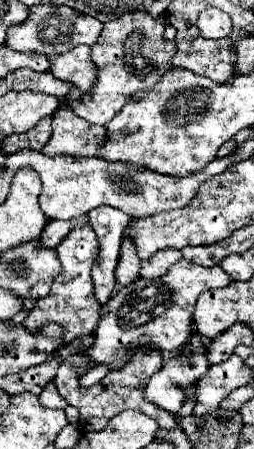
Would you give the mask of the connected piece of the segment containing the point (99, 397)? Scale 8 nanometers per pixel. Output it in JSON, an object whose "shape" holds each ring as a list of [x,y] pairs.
{"shape":[[[135,351],[135,355],[131,355],[131,361],[119,369],[119,371],[111,371],[109,375],[105,375],[103,383],[93,385],[93,387],[81,387],[79,385],[79,369],[81,367],[93,367],[93,361],[85,355],[73,354],[65,359],[55,378],[55,383],[59,387],[59,395],[63,395],[63,399],[79,409],[79,425],[83,429],[93,429],[99,431],[107,425],[107,419],[115,417],[117,413],[125,411],[125,409],[135,409],[141,411],[149,417],[153,417],[159,423],[159,427],[163,429],[171,429],[173,427],[173,415],[169,411],[163,411],[159,405],[143,399],[143,387],[149,383],[149,377],[159,371],[159,367],[163,367],[163,357],[159,355],[159,351],[149,351],[149,355],[145,351]]]}

